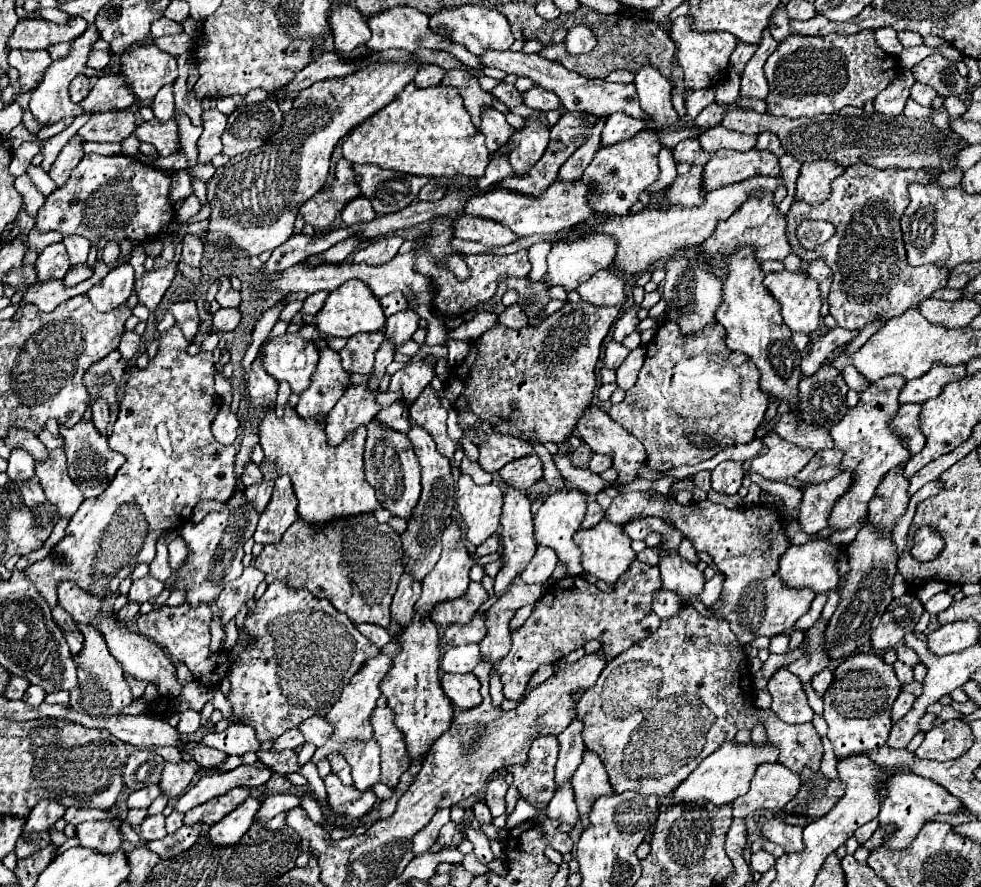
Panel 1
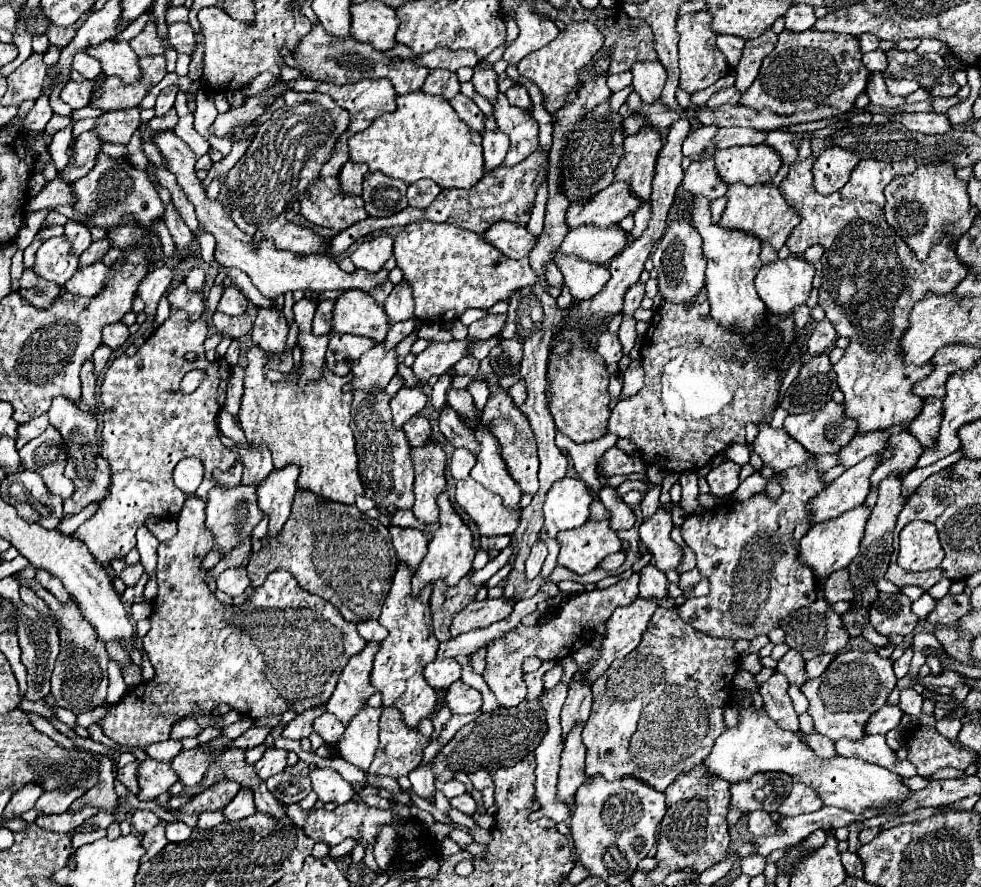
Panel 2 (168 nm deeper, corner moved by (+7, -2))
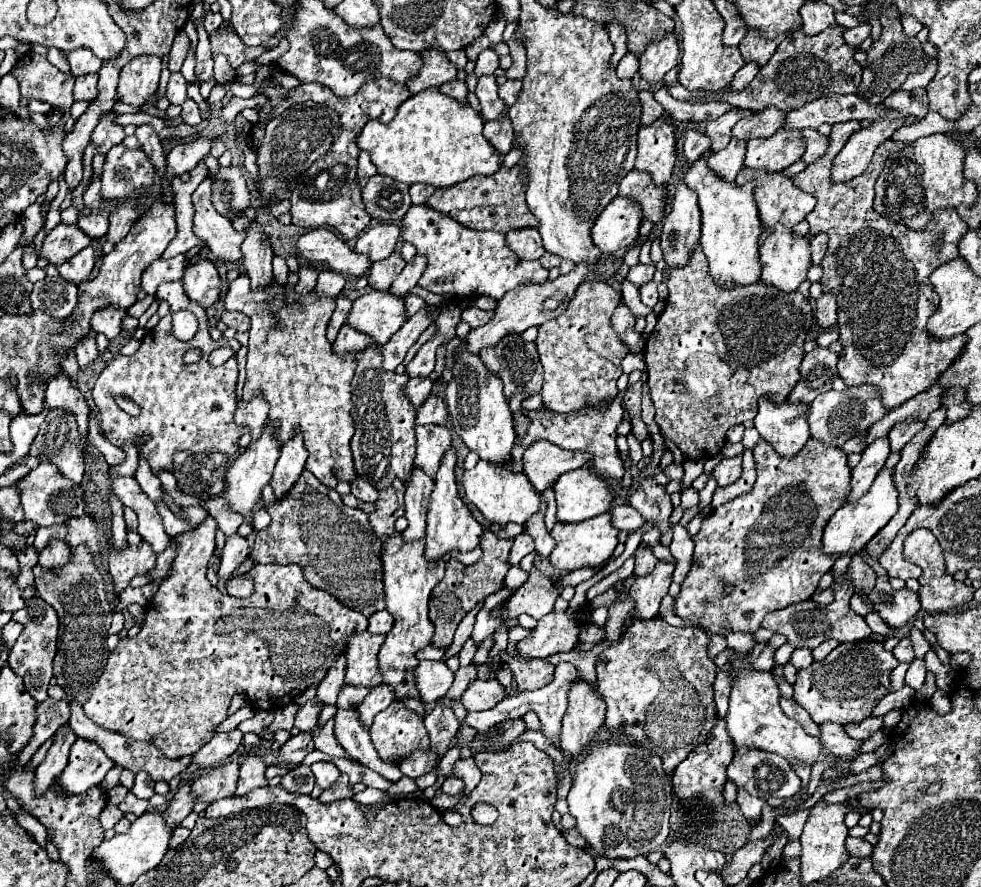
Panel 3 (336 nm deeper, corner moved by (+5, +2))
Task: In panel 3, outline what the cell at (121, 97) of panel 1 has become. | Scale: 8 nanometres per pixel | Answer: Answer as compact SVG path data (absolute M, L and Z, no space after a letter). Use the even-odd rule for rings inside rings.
M139 55L131 59L119 75L117 95L119 101L129 103L133 107L141 107L157 89L159 75L163 69L163 61L159 57Z

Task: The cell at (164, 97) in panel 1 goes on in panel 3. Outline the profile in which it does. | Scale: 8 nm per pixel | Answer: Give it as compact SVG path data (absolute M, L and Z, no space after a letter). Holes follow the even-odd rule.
M171 73L165 97L169 99L169 103L173 105L181 105L187 99L187 89L185 89L185 79L181 73Z

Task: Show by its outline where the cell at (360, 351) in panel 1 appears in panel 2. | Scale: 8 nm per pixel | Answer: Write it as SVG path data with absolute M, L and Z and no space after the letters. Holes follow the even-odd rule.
M333 335L327 347L327 367L335 375L347 375L359 357L375 345L369 337L353 337L353 335Z

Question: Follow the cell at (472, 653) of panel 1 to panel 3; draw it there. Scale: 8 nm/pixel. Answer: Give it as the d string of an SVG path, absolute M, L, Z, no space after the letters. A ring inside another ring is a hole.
M421 661L417 669L417 689L423 703L441 699L453 683L453 671L445 661Z

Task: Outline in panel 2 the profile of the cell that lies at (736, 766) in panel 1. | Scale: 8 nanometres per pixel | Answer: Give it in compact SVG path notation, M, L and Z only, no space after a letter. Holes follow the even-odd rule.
M745 705L739 709L739 723L735 727L727 727L715 741L713 751L705 759L707 769L729 781L745 781L753 773L761 771L783 771L795 781L811 787L821 797L823 805L835 805L849 809L853 813L863 813L867 809L883 809L893 801L903 801L911 791L901 783L901 777L877 767L875 763L867 763L861 759L847 757L831 757L821 759L809 749L793 731L781 729L771 717L767 717L765 709L755 709L753 705Z

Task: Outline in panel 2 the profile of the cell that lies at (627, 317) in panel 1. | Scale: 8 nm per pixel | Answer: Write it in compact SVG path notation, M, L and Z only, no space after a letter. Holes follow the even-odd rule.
M635 283L635 285L631 285L629 289L627 289L627 293L625 293L625 305L623 305L623 311L627 313L627 315L633 315L633 311L641 305L641 299L645 297L645 285L643 283Z

